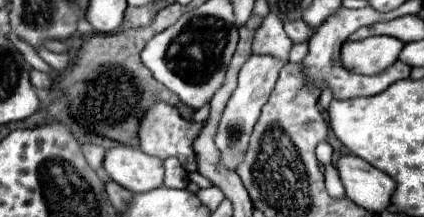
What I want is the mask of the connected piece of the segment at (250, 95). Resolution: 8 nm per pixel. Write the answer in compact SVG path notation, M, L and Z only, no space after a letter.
M251 55L251 59L241 67L237 89L233 91L233 95L229 97L229 101L225 105L225 111L223 111L223 117L219 121L217 135L215 135L215 145L221 153L221 163L225 163L225 167L235 171L243 163L253 127L261 115L261 107L267 103L283 65L285 65L283 61L279 61L271 55Z

